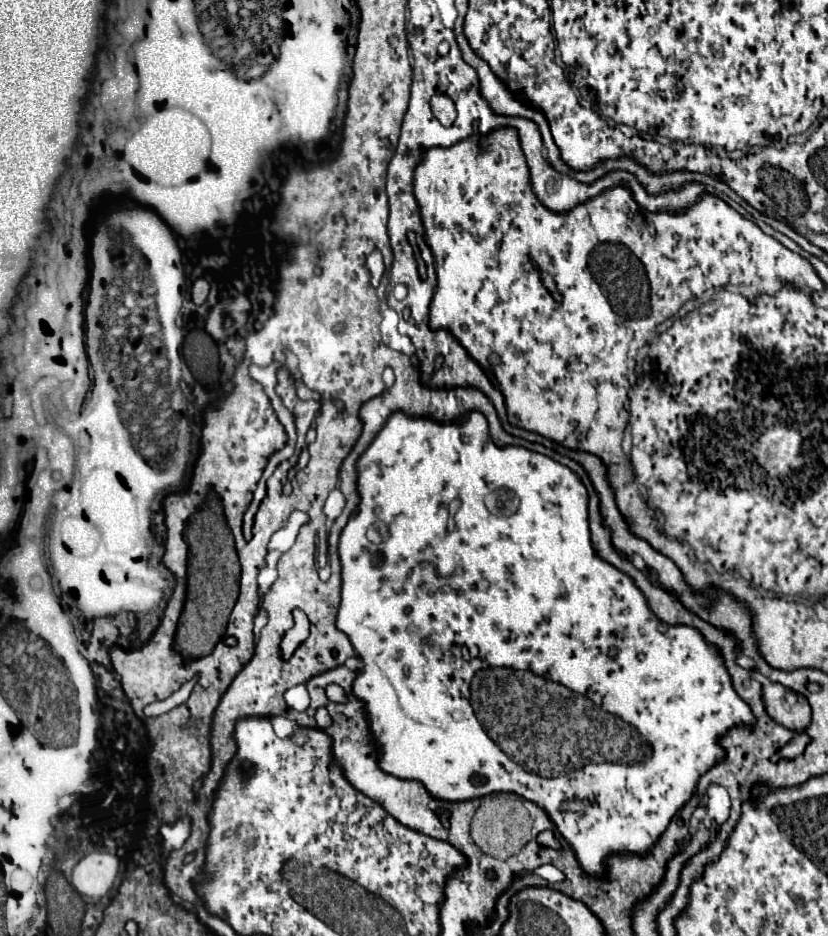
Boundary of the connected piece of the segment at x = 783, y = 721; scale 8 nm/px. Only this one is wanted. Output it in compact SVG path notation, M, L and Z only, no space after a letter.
M779 683L763 687L763 701L771 719L779 725L801 733L811 723L811 707L801 693L795 693Z

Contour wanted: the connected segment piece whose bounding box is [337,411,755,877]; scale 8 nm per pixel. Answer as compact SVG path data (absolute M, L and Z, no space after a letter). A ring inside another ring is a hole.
M403 411L391 413L383 429L377 433L377 437L371 441L367 451L359 457L357 461L357 491L359 491L359 505L351 513L347 525L341 531L339 537L339 559L341 559L341 607L337 613L337 629L343 631L355 653L363 661L363 669L357 673L353 681L353 695L363 701L363 709L367 713L373 745L379 753L377 765L397 777L397 779L409 779L409 781L421 781L425 789L429 791L431 797L441 799L441 801L469 801L475 797L483 797L495 791L505 791L505 793L515 793L525 797L527 801L533 801L537 807L541 807L555 827L559 829L561 837L571 845L579 865L583 867L585 873L593 877L607 877L607 859L611 855L649 855L649 851L657 845L661 833L667 829L671 817L693 797L693 789L697 787L697 781L703 773L707 773L713 765L721 763L725 759L725 749L721 747L719 739L729 733L733 727L753 727L755 725L755 715L751 713L749 705L737 695L733 689L729 671L723 667L723 657L721 651L707 643L705 637L689 625L663 625L661 619L649 609L645 595L633 579L619 569L613 569L607 561L603 561L591 545L589 537L589 519L587 519L587 489L581 483L581 479L565 465L553 461L551 457L545 457L541 453L529 451L525 447L517 445L505 445L497 447L491 437L489 437L489 427L487 419L479 411L469 411L469 417L463 421L455 423L443 423L443 421L431 421L427 417L413 417ZM485 497L491 497L489 509L485 507ZM458 499L461 509L465 509L465 517L461 517L461 525L455 525L455 531L447 533L447 505L451 501ZM377 523L385 533L381 533L381 541L373 543L367 537L367 531ZM535 599L571 599L571 611L569 609L557 609L557 611L535 611ZM517 607L525 607L525 621L517 619ZM517 623L525 623L529 633L533 635L525 637L525 631L519 631ZM409 625L419 627L417 635L411 635L407 629ZM429 637L433 645L423 645L423 639ZM609 647L617 649L617 655L611 659L609 657ZM487 667L509 667L509 669L529 669L535 675L547 677L555 683L561 683L569 687L575 693L581 693L589 697L593 703L601 705L605 711L615 713L623 721L629 721L631 725L637 727L641 737L645 737L653 745L653 757L641 765L585 765L585 769L577 769L577 773L571 773L569 777L557 777L557 781L541 781L541 777L529 777L529 773L521 773L517 765L487 737L483 727L479 725L471 701L469 701L469 683L473 675L479 669ZM603 667L607 669L617 669L617 675L613 677L603 677ZM581 801L585 803L583 811L573 811L567 807L567 803Z

